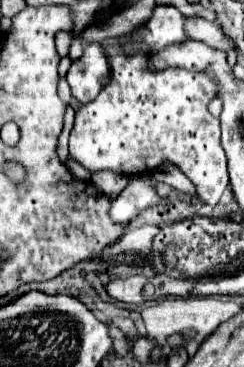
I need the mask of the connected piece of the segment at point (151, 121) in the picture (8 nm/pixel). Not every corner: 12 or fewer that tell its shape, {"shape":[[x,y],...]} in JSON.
{"shape":[[102,41],[112,79],[70,155],[90,173],[174,163],[216,205],[228,187],[216,81],[148,71]]}

